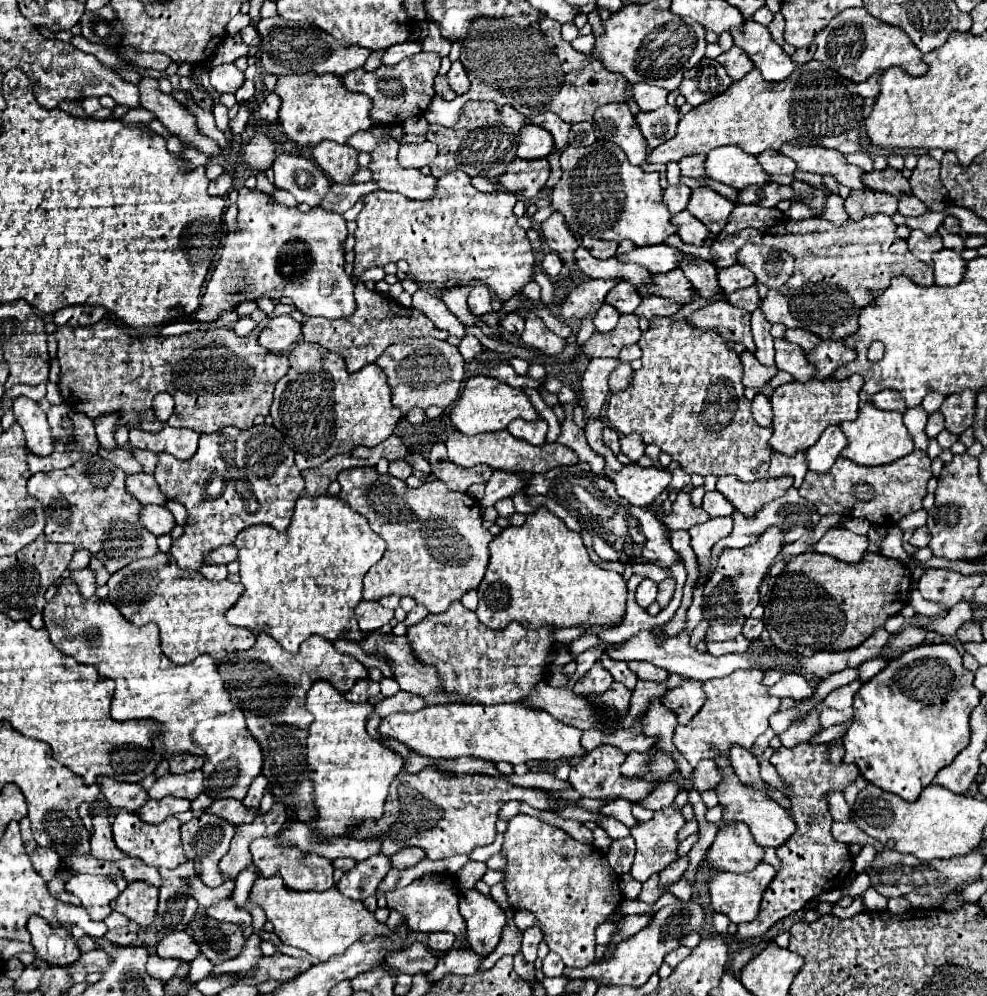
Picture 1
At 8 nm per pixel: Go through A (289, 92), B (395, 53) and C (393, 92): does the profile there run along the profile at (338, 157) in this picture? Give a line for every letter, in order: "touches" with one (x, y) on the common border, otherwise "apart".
A: touches (329, 140)
B: apart
C: apart

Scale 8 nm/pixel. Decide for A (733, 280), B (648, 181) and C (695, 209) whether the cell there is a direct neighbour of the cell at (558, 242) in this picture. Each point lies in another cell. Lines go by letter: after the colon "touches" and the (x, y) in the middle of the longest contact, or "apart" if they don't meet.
A: apart
B: touches (565, 223)
C: apart

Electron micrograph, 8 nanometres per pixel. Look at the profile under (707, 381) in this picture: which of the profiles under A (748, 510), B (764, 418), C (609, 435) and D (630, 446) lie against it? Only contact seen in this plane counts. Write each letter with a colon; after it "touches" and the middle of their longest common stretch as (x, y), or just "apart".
A: touches (739, 480)
B: touches (754, 419)
C: touches (614, 428)
D: touches (636, 433)

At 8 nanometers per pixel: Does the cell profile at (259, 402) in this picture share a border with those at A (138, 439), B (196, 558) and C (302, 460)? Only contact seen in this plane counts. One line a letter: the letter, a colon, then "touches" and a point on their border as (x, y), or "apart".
A: touches (168, 425)
B: touches (226, 426)
C: touches (277, 381)

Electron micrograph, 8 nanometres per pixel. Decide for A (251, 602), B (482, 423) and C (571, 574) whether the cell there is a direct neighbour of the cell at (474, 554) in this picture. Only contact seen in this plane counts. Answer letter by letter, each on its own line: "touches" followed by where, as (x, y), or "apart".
A: touches (372, 531)
B: apart
C: touches (488, 564)

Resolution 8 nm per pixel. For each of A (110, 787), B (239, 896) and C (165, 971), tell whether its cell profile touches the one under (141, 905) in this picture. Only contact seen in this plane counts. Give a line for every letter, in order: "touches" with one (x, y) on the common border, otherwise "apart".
A: apart
B: apart
C: apart

